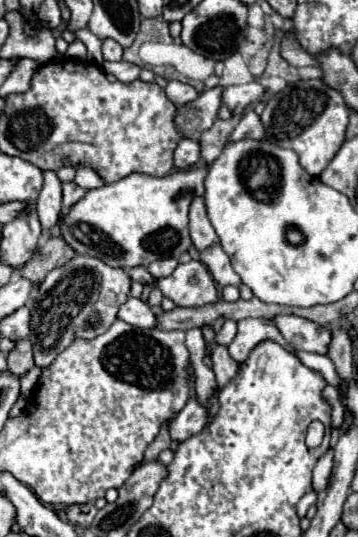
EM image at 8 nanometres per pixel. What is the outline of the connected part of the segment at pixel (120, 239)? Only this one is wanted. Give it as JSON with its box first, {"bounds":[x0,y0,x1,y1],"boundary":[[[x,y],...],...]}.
{"bounds":[61,168,205,268],"boundary":[[[189,168],[153,178],[133,174],[113,184],[87,190],[61,220],[63,240],[77,252],[101,258],[115,268],[149,266],[159,258],[179,258],[191,246],[187,210],[193,196],[203,196],[205,168]]]}

